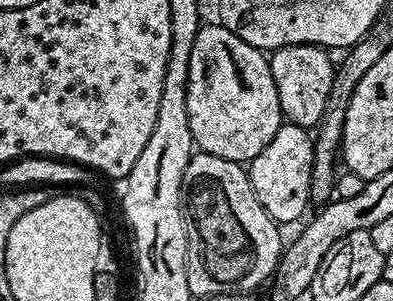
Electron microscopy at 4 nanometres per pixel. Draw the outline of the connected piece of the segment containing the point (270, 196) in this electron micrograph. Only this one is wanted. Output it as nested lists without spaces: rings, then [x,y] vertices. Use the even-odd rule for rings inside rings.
[[[282,122],[275,137],[267,141],[267,149],[263,149],[263,153],[256,155],[248,164],[249,180],[255,197],[259,197],[259,205],[267,209],[278,225],[293,223],[305,210],[310,210],[313,140],[314,136],[298,123]]]

